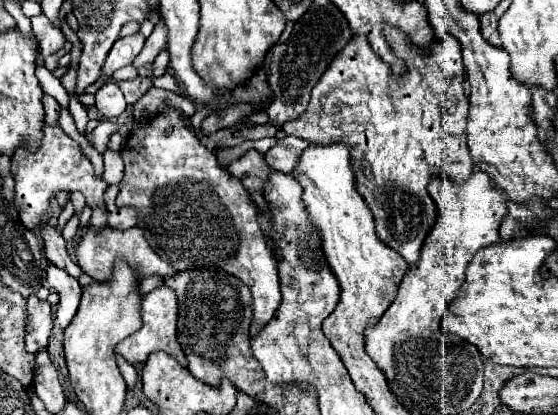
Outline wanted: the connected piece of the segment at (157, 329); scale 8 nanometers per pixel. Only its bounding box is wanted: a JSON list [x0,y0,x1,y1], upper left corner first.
[115,286,187,366]

